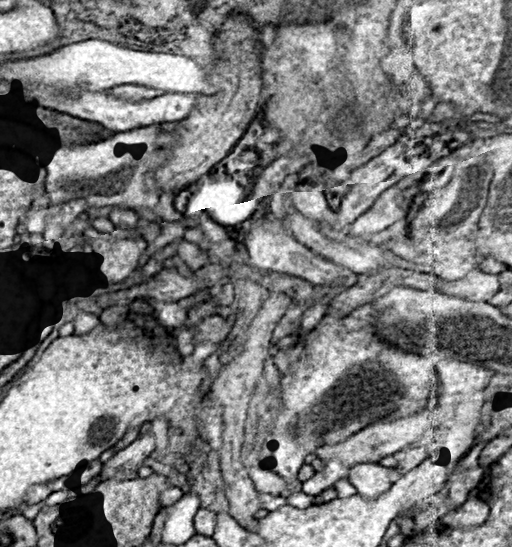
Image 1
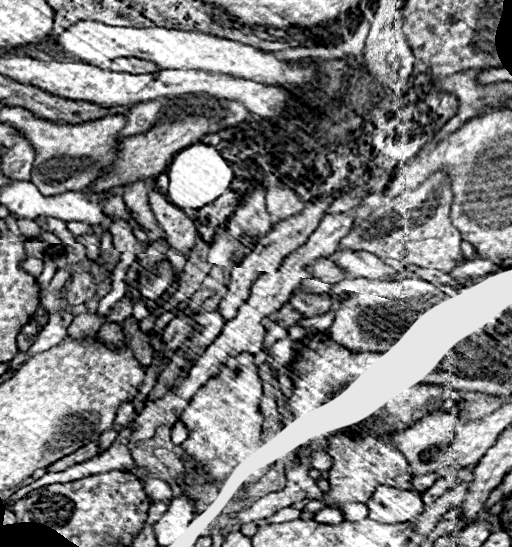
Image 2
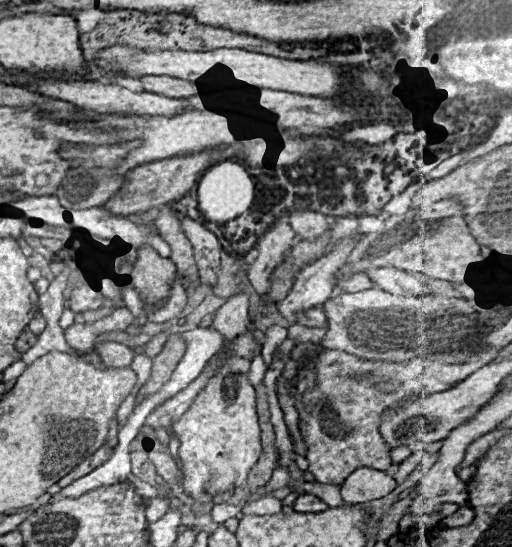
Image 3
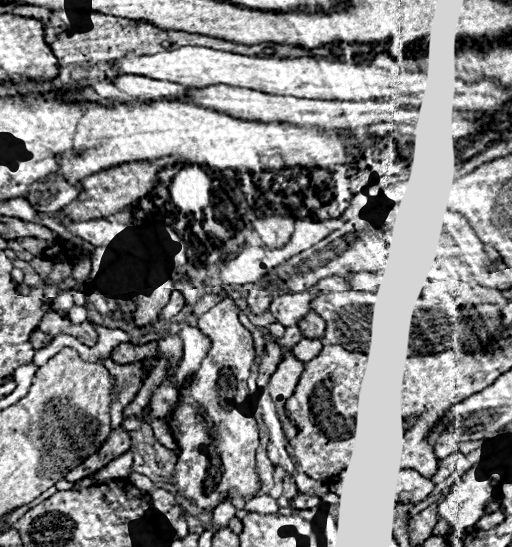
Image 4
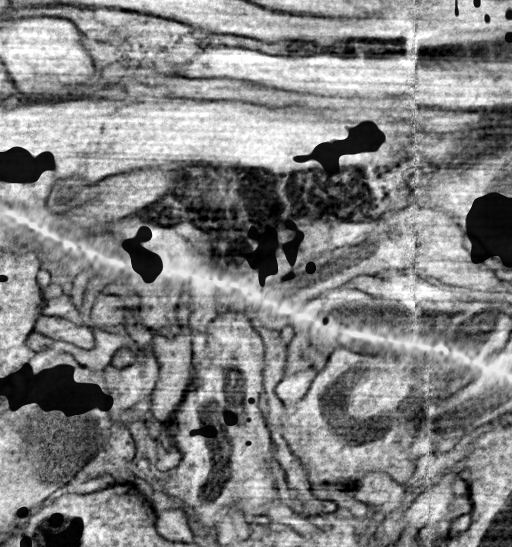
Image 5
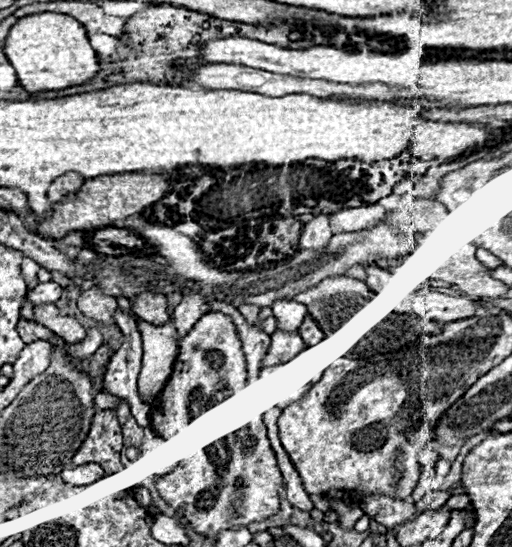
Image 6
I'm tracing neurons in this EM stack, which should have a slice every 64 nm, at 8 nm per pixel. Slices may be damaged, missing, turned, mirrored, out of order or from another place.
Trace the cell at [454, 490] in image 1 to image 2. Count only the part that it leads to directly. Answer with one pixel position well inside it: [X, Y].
[469, 538]

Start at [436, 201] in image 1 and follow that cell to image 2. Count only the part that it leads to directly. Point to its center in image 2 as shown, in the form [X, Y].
[416, 228]

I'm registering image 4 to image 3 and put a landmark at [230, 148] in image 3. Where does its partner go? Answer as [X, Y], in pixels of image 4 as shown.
[192, 147]

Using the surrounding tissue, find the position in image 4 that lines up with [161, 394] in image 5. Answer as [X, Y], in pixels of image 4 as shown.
[158, 390]

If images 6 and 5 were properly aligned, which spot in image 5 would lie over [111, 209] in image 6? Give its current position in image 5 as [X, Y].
[108, 213]

